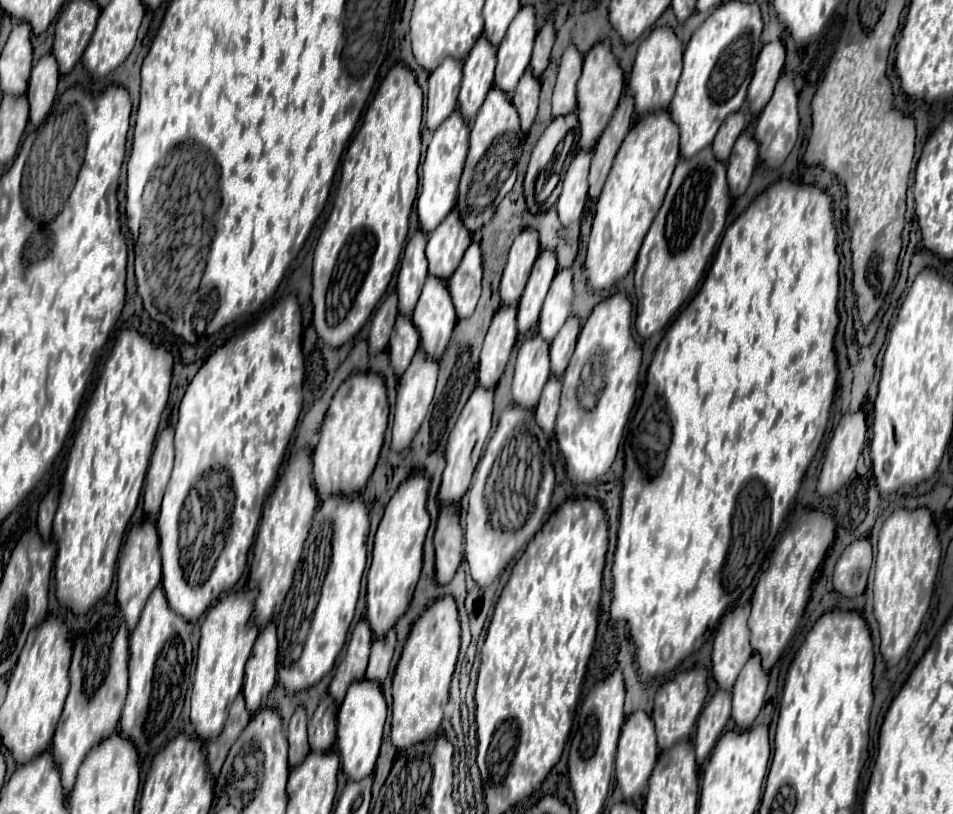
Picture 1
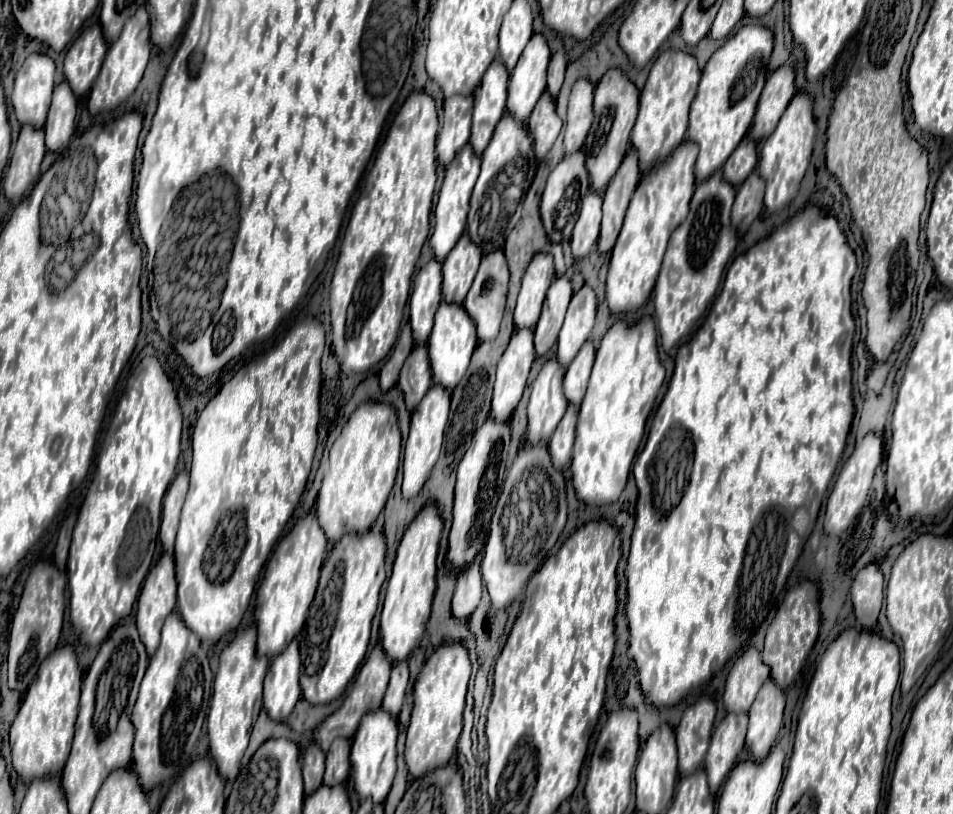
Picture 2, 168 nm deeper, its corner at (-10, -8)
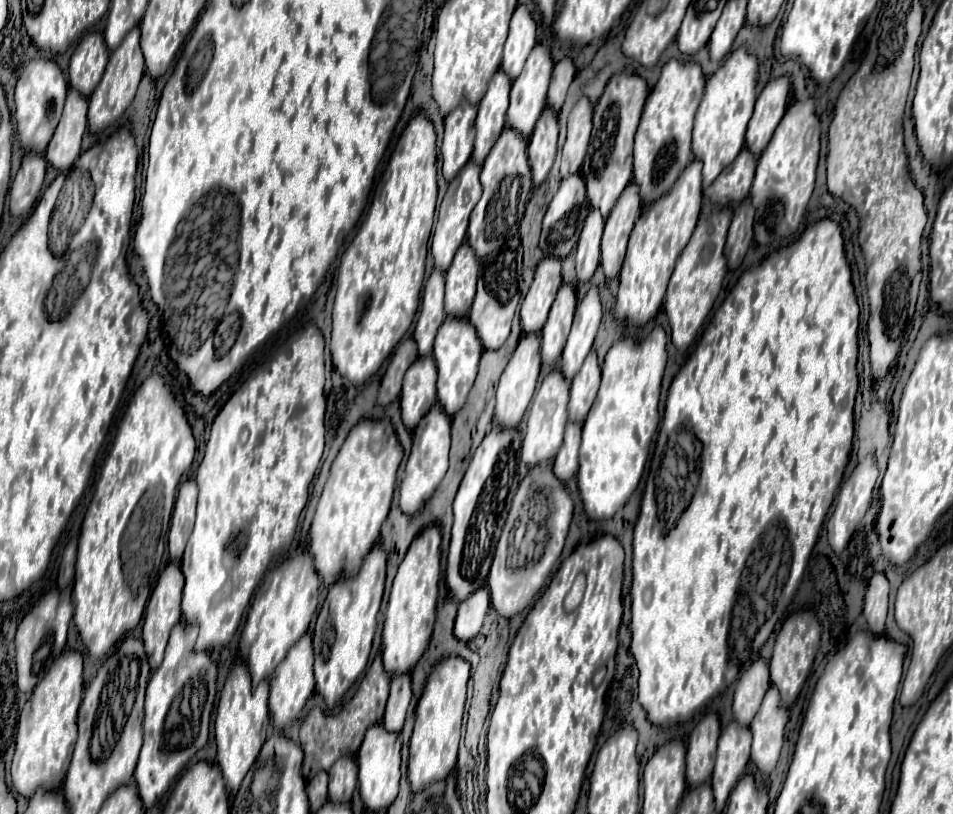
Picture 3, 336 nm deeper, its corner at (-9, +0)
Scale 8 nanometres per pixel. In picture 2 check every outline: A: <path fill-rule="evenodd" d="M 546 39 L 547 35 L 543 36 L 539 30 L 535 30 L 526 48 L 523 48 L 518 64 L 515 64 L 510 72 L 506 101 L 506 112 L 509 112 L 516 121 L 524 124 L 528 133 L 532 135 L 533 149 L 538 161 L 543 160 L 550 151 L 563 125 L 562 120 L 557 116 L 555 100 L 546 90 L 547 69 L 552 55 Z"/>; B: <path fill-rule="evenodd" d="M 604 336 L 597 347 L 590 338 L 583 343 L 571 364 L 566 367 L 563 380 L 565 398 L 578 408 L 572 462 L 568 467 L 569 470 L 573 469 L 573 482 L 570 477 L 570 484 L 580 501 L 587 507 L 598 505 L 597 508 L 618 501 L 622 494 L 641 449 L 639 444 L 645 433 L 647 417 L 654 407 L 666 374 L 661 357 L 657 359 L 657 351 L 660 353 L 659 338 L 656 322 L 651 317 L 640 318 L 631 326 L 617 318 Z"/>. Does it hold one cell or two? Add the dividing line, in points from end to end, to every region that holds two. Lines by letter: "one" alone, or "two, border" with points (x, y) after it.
A: two, border (545, 89), (534, 106), (524, 123)
B: two, border (597, 347), (588, 377), (579, 407)

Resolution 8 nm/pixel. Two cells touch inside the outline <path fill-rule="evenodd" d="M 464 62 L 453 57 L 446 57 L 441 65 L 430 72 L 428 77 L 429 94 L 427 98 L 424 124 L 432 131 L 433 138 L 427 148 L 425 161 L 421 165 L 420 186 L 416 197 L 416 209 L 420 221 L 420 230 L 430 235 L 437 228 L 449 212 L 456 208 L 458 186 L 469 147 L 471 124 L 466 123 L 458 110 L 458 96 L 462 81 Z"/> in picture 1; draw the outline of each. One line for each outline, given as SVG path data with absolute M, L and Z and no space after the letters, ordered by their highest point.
M446 57L435 71L430 72L427 112L424 115L424 124L429 131L436 131L457 110L463 65L462 60Z
M455 110L450 117L445 119L434 131L427 148L425 161L421 165L420 186L416 197L416 209L420 221L420 230L430 235L437 228L449 212L456 208L458 198L458 186L462 177L462 171L467 157L467 147L469 147L471 124L466 123L460 113Z

